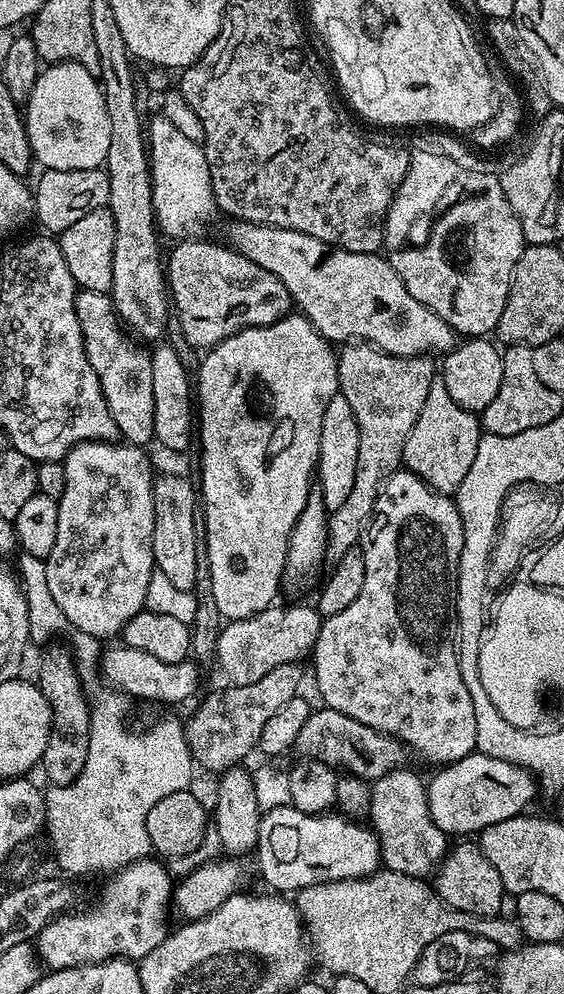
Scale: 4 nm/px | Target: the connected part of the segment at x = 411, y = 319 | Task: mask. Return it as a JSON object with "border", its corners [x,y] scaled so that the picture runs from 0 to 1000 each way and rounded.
{"border":[[[411,221],[406,224],[402,244],[418,253],[427,254],[436,261],[447,262],[457,268],[486,276],[507,288],[518,305],[537,318],[566,332],[585,344],[644,344],[658,346],[677,354],[695,358],[759,358],[766,354],[793,356],[809,349],[812,336],[770,312],[748,308],[727,292],[693,272],[679,272],[665,276],[660,286],[649,287],[649,280],[638,276],[649,262],[644,254],[615,254],[574,245],[564,239],[550,239],[550,235],[535,235],[512,229],[488,229],[477,225],[447,225],[441,221]]]}

